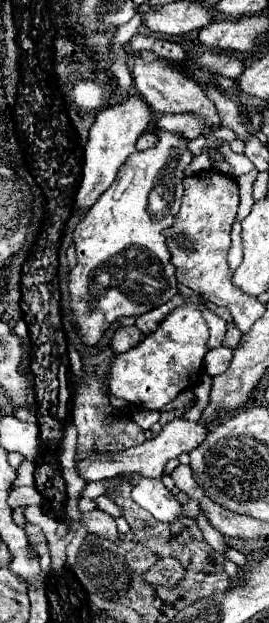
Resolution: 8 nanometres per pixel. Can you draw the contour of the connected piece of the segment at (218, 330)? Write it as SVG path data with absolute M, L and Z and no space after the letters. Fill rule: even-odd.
M201 304L201 312L203 312L203 318L211 330L211 336L207 340L207 348L219 348L223 338L225 338L225 320L221 320L219 316L215 316L213 312L209 312L205 308L205 304Z

